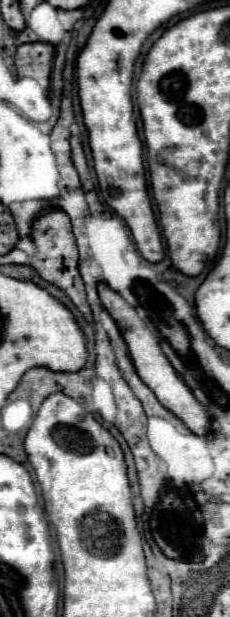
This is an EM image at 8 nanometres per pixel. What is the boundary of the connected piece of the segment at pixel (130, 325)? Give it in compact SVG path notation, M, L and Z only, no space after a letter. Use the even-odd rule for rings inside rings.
M100 283L100 285L98 285L98 293L100 293L102 305L106 307L106 311L114 317L116 325L120 327L120 331L122 331L126 343L128 343L128 349L130 349L134 367L136 367L138 375L142 377L142 381L154 391L154 395L158 397L158 401L160 401L166 409L170 409L176 417L180 417L180 419L186 423L186 427L188 427L192 433L196 433L196 435L208 435L208 433L212 431L212 419L208 417L208 413L206 413L206 409L200 405L200 401L194 397L192 389L178 377L176 369L174 369L174 367L170 365L170 361L166 359L162 347L158 345L158 341L156 341L156 337L154 337L154 333L152 333L152 331L148 329L148 325L142 321L142 317L138 315L138 311L136 311L132 305L128 305L126 299L124 299L120 293L112 291L106 283Z

